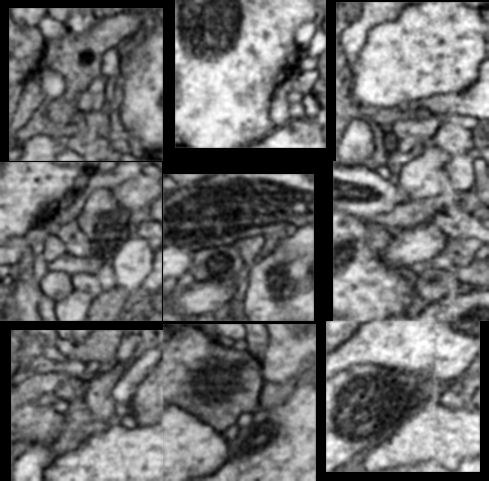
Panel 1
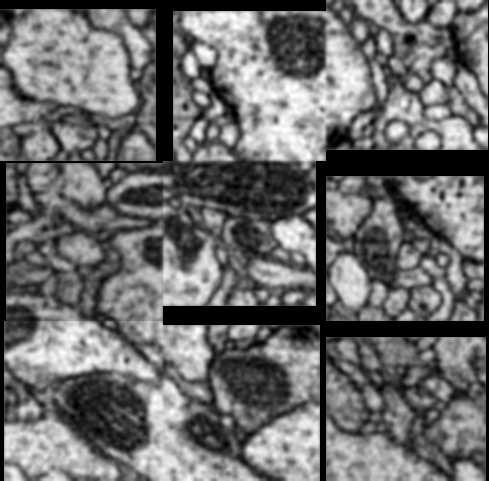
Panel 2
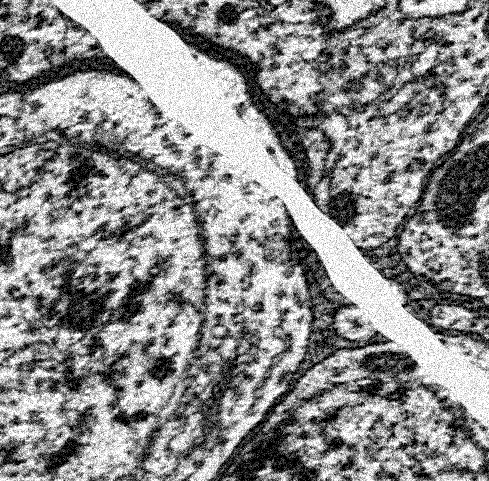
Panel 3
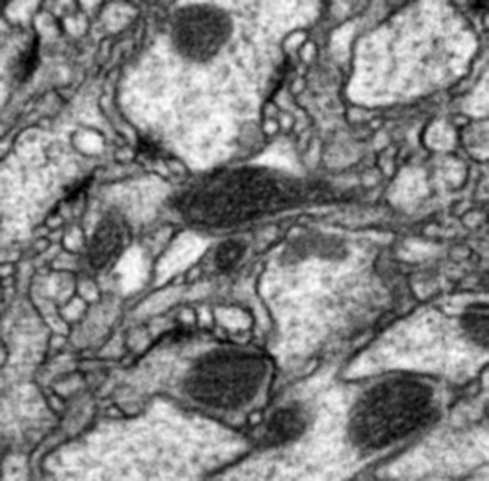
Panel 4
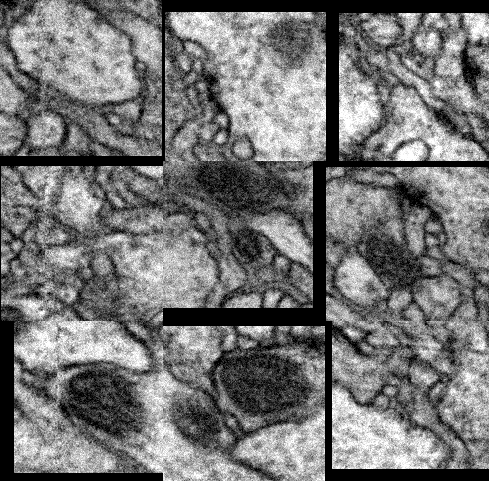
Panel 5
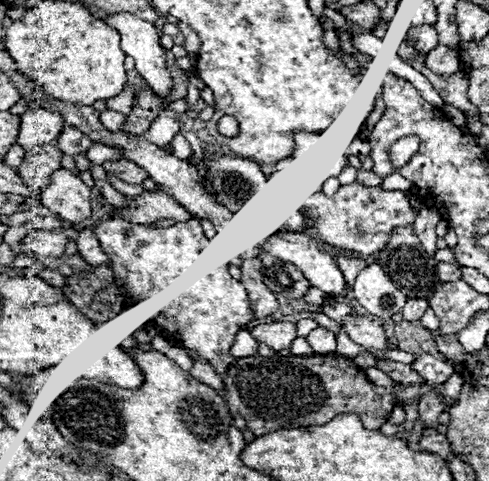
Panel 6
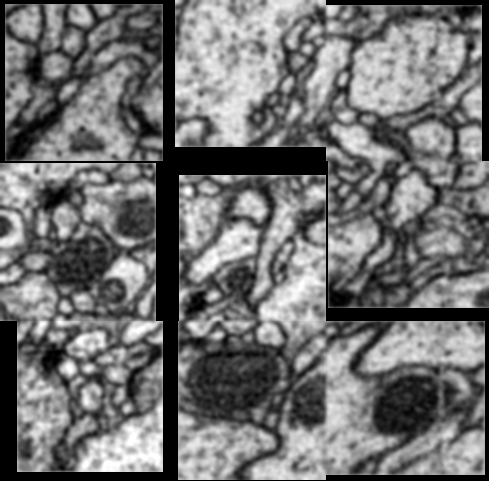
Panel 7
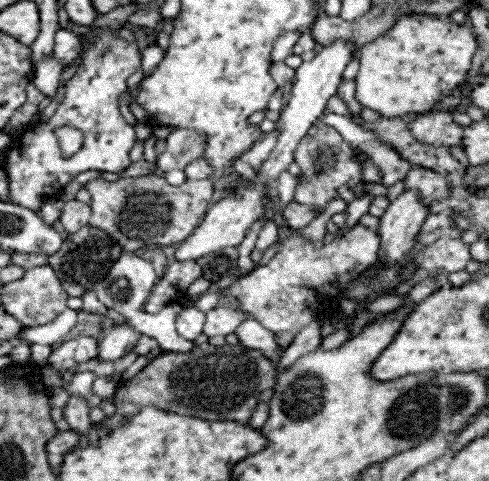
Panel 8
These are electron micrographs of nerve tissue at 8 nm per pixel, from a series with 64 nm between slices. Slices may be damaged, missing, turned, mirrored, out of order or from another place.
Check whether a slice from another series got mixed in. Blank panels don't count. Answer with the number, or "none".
3

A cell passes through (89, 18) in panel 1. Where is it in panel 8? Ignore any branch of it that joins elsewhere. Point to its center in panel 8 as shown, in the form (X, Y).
(68, 45)

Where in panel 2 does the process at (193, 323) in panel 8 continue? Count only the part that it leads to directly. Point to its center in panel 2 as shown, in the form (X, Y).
(292, 298)

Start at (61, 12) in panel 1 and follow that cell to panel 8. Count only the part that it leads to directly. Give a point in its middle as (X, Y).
(80, 10)

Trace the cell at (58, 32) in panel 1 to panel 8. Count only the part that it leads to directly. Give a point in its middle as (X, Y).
(47, 75)

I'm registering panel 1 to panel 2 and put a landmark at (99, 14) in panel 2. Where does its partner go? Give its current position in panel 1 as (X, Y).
(392, 7)

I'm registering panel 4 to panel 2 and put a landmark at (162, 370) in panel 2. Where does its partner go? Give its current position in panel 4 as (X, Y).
(329, 370)

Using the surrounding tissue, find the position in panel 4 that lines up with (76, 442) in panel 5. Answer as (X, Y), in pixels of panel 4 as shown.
(426, 451)

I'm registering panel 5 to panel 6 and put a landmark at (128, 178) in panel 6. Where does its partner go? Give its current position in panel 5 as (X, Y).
(138, 191)

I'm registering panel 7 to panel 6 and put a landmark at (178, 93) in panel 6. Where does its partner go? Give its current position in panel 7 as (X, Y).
(307, 91)

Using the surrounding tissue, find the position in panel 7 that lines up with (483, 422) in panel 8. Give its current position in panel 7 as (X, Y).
(479, 416)

